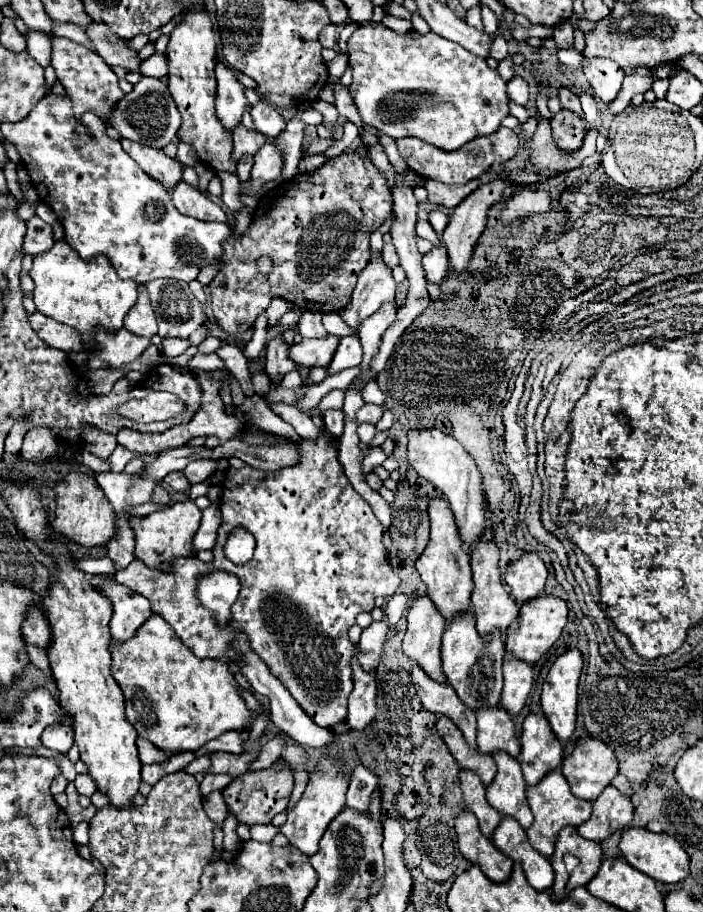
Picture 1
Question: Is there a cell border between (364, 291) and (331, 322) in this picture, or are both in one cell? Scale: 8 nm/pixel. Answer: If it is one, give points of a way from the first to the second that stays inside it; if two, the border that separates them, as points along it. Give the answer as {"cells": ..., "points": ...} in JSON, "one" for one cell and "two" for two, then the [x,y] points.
{"cells":"two","points":[[340,313],[343,322],[345,322],[345,324],[347,324],[349,328],[352,328],[353,334]]}

